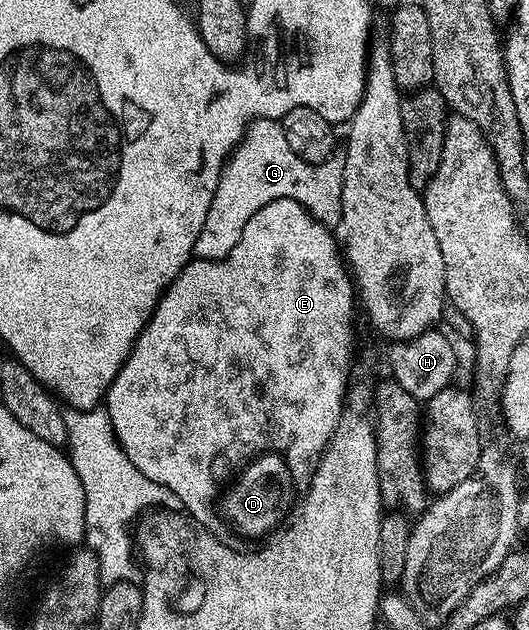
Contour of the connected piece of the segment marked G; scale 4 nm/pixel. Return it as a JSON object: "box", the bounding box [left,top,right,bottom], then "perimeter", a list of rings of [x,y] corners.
{"box":[193,117,345,261],"perimeter":[[[259,117],[256,121],[250,121],[245,129],[245,136],[241,138],[241,144],[233,150],[230,158],[225,163],[225,170],[221,173],[219,179],[219,187],[215,191],[215,199],[211,199],[211,211],[207,211],[207,223],[205,229],[199,231],[199,239],[195,239],[195,247],[193,248],[193,257],[202,261],[221,261],[235,247],[235,243],[239,243],[239,239],[243,235],[243,227],[247,227],[247,219],[251,219],[251,215],[255,215],[255,211],[259,211],[267,203],[271,203],[275,199],[293,199],[295,203],[302,205],[316,221],[322,221],[324,225],[330,227],[336,226],[341,219],[341,196],[343,195],[343,179],[345,178],[345,159],[344,156],[334,155],[320,161],[318,165],[312,165],[310,161],[303,160],[299,155],[295,155],[295,151],[291,151],[291,143],[287,143],[287,135],[285,134],[285,126],[280,120],[272,117]]]}

